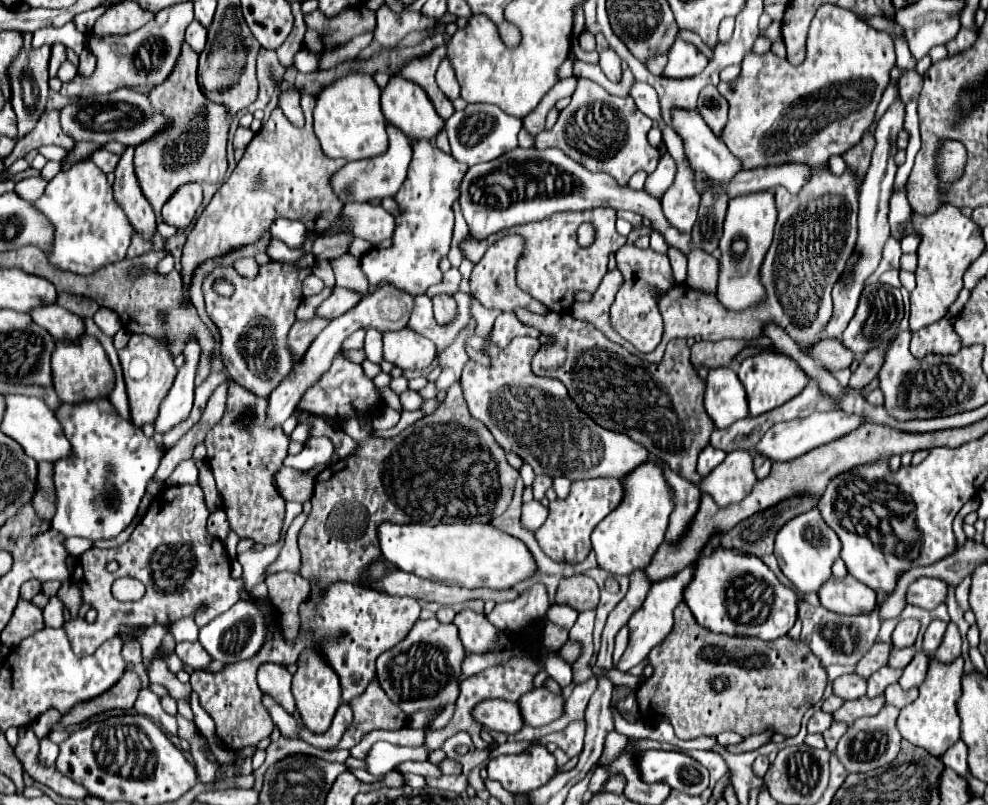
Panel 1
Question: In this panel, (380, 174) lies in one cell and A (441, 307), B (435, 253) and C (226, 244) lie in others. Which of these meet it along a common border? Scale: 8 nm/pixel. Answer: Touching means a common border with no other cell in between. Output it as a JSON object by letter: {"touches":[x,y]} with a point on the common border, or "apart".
{"A":"apart","B":{"touches":[407,170]},"C":{"touches":[333,187]}}

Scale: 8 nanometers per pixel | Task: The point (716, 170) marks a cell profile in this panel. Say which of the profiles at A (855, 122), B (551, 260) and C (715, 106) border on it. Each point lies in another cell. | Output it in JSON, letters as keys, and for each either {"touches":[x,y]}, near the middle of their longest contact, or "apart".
{"A":{"touches":[732,152]},"B":"apart","C":{"touches":[707,124]}}

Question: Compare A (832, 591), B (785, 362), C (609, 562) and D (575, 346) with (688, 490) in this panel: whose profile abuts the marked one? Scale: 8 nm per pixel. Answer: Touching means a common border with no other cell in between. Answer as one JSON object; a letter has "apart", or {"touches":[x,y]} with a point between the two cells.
{"A":"apart","B":"apart","C":{"touches":[672,501]},"D":{"touches":[680,475]}}

